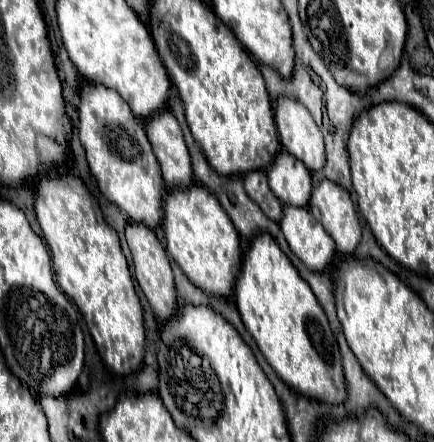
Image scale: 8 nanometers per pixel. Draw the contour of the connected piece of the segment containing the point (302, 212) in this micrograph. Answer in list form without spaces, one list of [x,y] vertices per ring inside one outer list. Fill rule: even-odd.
[[[284,207],[282,233],[306,269],[322,273],[334,259],[334,241],[306,207]]]

